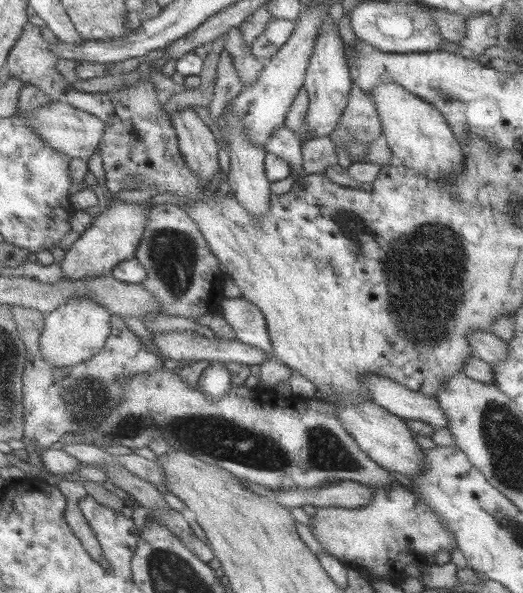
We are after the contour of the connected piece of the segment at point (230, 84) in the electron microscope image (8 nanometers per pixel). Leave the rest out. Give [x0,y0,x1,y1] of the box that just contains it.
[211,49,244,122]

